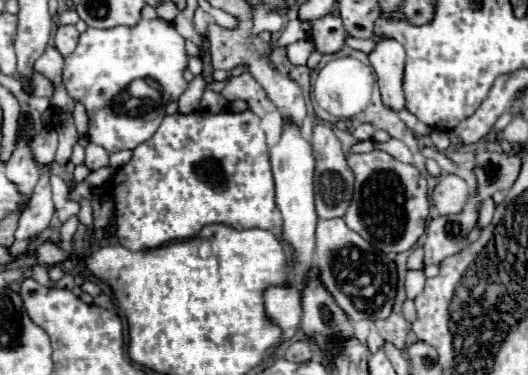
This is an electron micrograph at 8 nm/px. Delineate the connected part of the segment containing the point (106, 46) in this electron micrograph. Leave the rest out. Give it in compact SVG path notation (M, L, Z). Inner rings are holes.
M140 19L138 25L134 27L112 27L112 29L86 29L82 35L80 35L80 41L78 41L78 47L74 49L74 53L70 53L66 59L64 59L64 71L62 71L62 83L68 91L68 95L82 103L86 107L86 113L88 113L88 119L90 119L90 141L102 145L108 153L114 153L114 151L122 151L122 149L136 149L140 143L146 143L158 129L160 121L164 119L164 109L166 105L180 97L188 83L184 79L184 71L188 67L188 55L186 55L186 49L184 49L184 43L186 39L174 29L174 25L166 19ZM134 79L144 79L150 87L158 89L160 91L160 101L152 103L152 101L146 101L144 105L138 107L138 111L128 111L128 113L122 113L120 109L116 109L114 105L114 99L126 91L126 87L134 81Z

